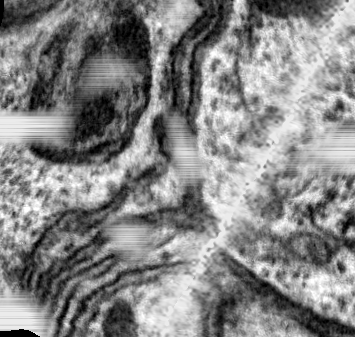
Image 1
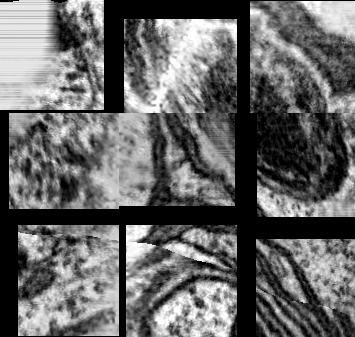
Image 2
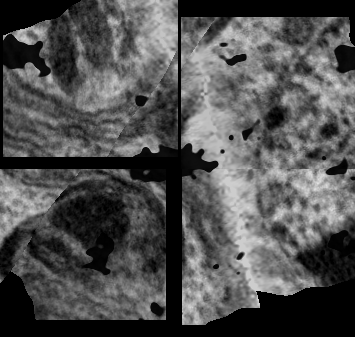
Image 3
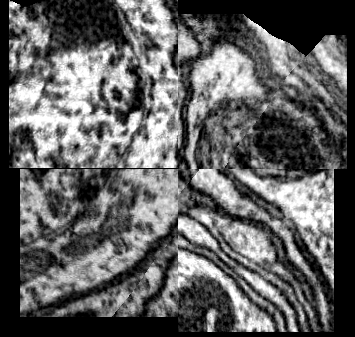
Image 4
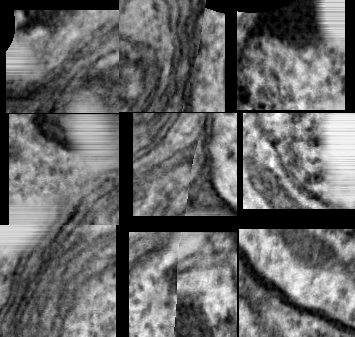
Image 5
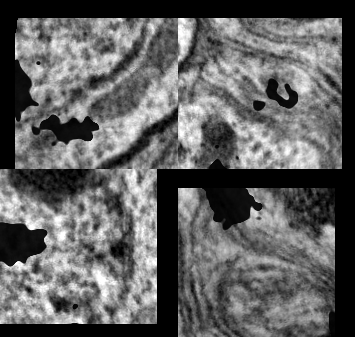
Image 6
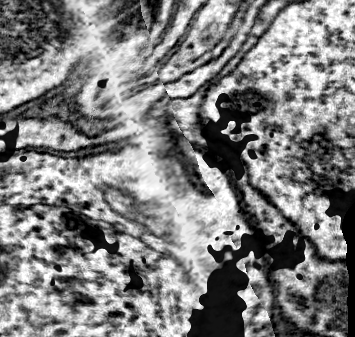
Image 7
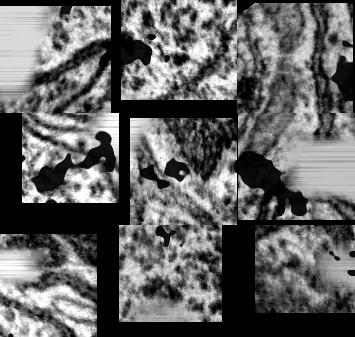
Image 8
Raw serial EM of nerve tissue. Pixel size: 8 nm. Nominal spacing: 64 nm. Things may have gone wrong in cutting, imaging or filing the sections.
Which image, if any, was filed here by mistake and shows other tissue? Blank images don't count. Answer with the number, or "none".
none

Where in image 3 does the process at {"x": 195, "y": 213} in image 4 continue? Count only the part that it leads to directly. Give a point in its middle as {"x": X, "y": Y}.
{"x": 70, "y": 147}

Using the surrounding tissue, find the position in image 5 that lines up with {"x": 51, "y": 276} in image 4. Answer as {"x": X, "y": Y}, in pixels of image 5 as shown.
{"x": 341, "y": 289}

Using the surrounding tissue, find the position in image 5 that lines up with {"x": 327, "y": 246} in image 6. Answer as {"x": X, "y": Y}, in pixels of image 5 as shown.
{"x": 47, "y": 52}

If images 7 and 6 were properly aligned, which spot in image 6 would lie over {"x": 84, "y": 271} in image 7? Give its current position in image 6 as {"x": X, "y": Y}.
{"x": 69, "y": 264}

